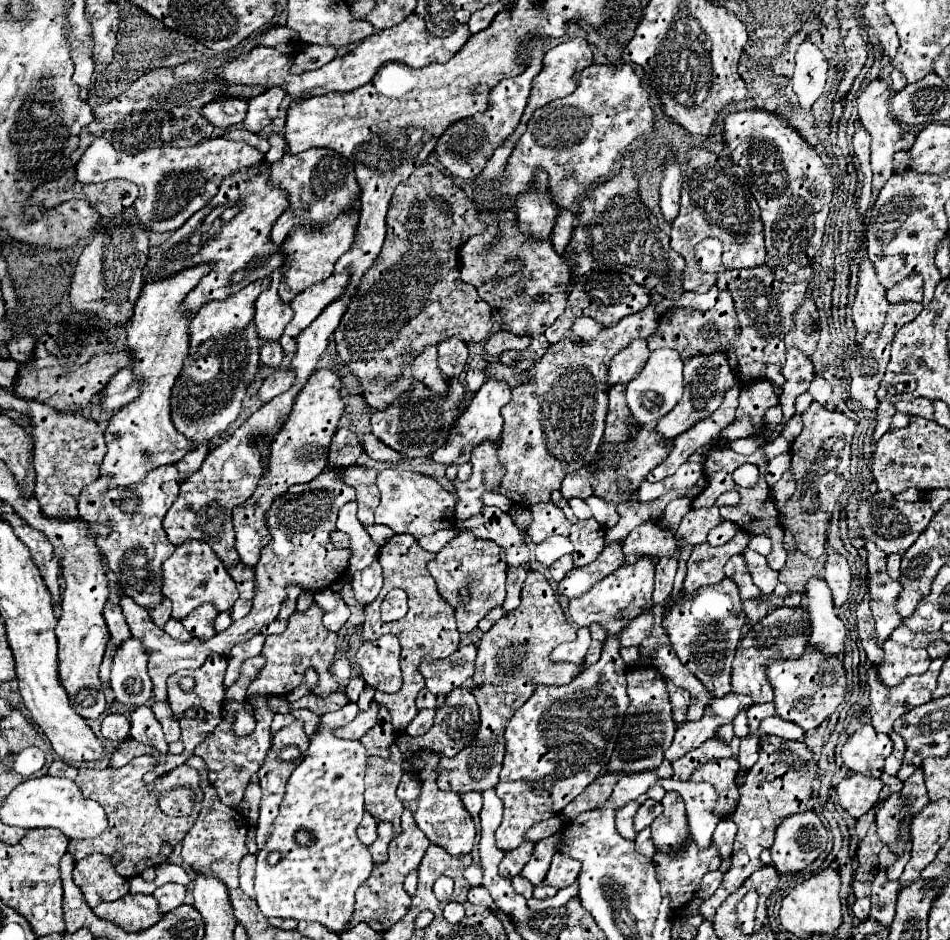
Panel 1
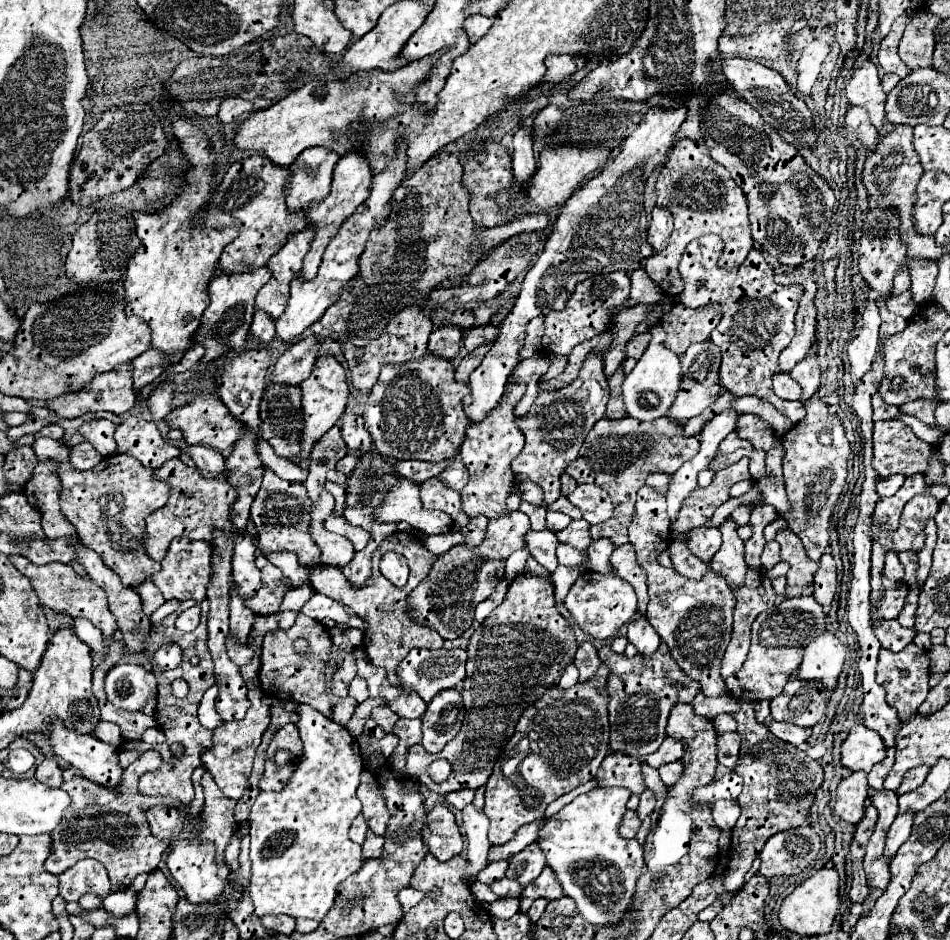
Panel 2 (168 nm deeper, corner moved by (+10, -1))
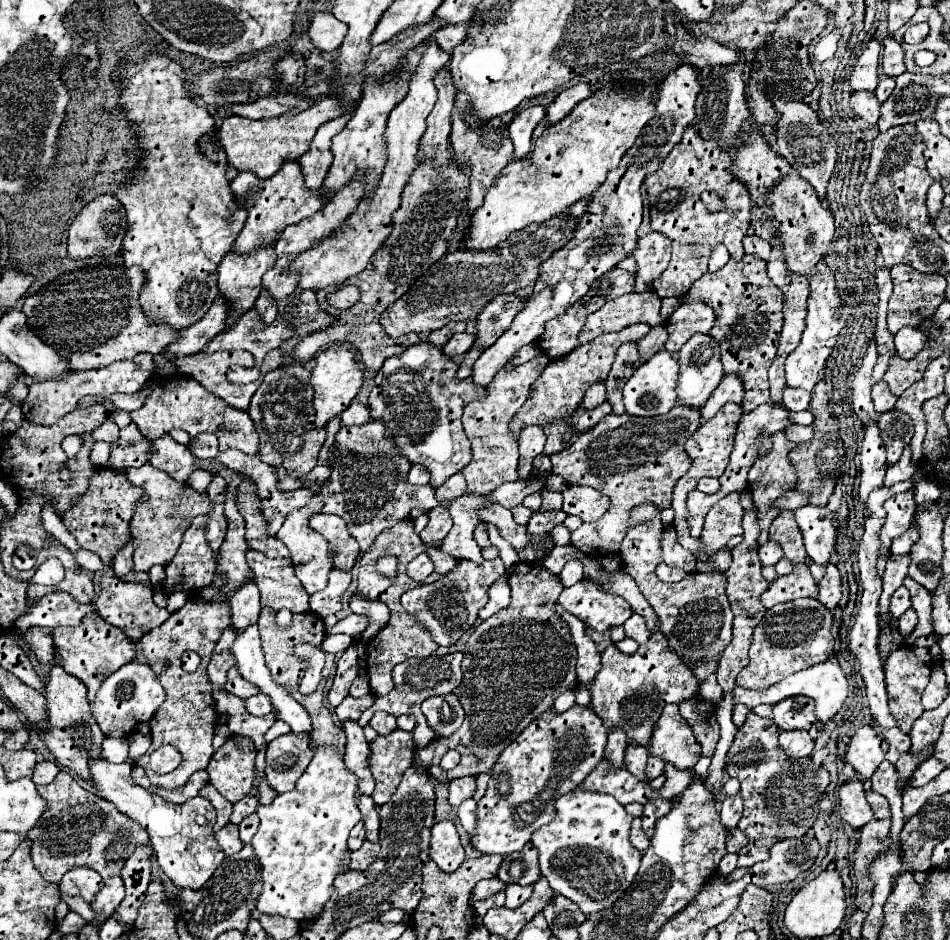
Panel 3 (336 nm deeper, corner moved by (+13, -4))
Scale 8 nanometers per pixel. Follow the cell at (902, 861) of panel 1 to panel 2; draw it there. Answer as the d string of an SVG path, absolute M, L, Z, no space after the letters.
M907 810L907 812L903 812L895 818L895 822L893 822L893 826L889 828L889 834L887 834L887 850L885 850L887 858L893 858L897 848L909 838L913 818L915 818L913 810Z

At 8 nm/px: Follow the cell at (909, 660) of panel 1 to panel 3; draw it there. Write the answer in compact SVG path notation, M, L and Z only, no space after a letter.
M902 645L900 649L892 651L886 659L884 675L886 675L886 689L888 689L888 707L890 707L890 715L898 721L898 727L904 733L910 733L912 721L916 721L916 717L920 717L920 713L924 711L920 697L922 697L924 687L928 685L930 669L932 669L932 657L928 649L922 649L916 645L912 647Z

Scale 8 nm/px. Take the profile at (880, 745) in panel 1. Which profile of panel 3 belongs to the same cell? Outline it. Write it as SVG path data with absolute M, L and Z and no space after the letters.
M860 727L848 745L844 763L850 763L864 779L870 779L874 769L884 761L888 743L870 727Z

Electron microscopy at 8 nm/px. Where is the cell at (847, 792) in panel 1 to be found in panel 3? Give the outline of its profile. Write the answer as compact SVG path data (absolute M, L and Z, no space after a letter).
M862 781L844 783L838 789L838 797L840 797L840 817L854 829L860 829L864 823L872 819L872 809L866 801Z

